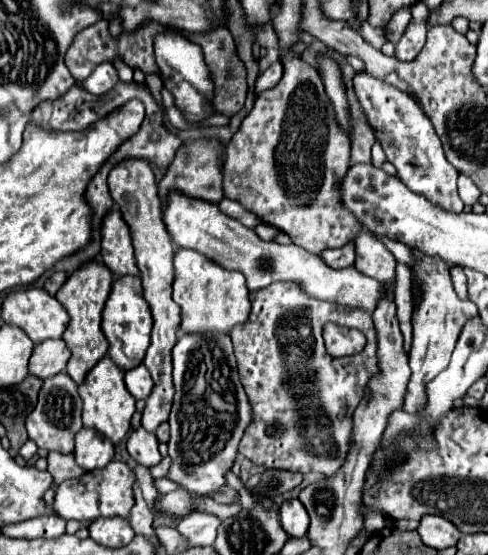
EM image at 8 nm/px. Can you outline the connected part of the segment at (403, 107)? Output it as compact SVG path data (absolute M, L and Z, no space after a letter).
M358 73L354 77L354 89L370 125L374 127L376 139L382 143L388 161L396 167L398 177L406 183L406 187L430 199L430 203L442 207L444 211L462 212L464 204L456 191L458 171L444 157L442 143L420 105L410 95L404 95L396 87L382 83L380 79L374 79L366 73Z

